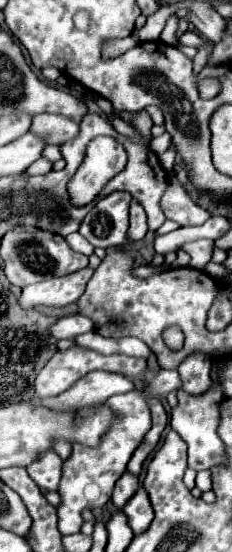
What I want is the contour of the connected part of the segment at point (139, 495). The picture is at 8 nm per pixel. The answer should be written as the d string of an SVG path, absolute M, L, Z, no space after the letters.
M142 486L126 502L126 506L122 508L122 512L128 516L128 524L134 530L134 534L144 532L150 526L150 522L154 518L154 510L152 510L150 498L148 498L148 494L146 494L146 490Z

